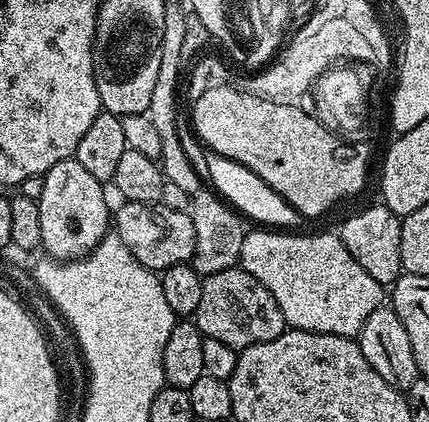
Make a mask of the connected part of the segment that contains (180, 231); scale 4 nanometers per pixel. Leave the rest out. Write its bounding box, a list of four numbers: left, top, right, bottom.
[114,201,195,271]

